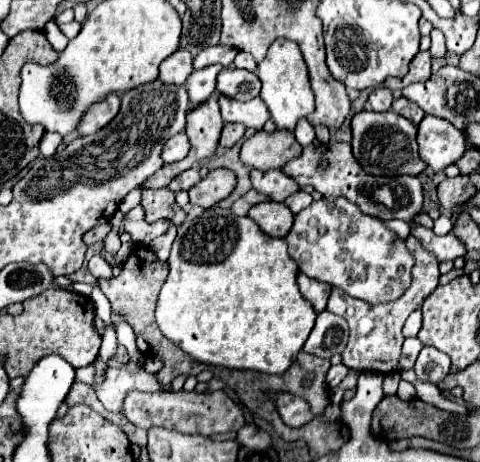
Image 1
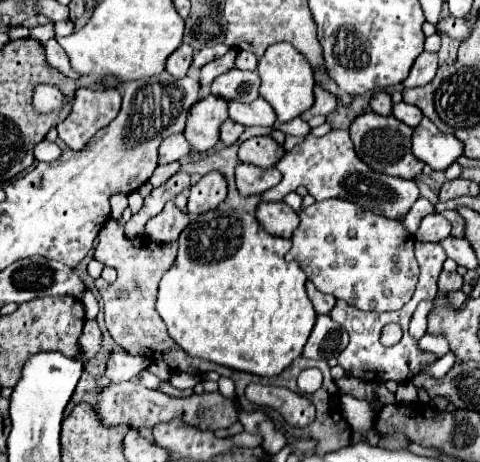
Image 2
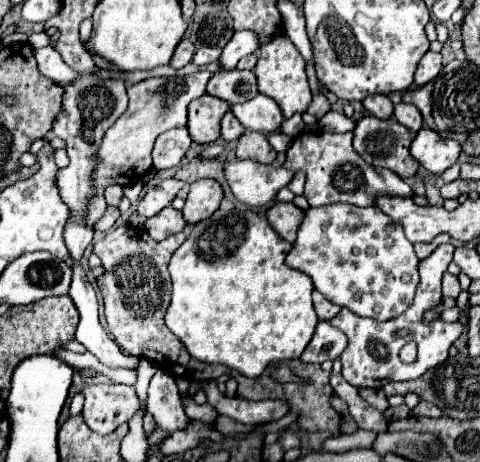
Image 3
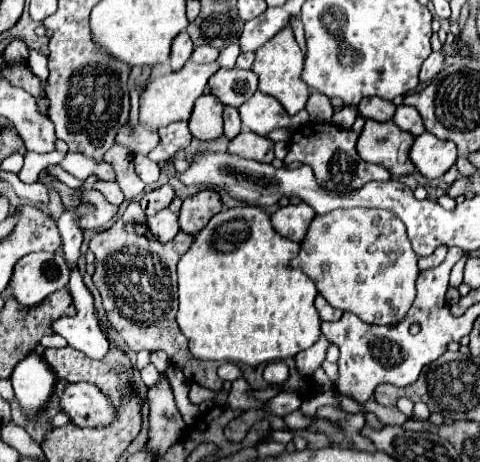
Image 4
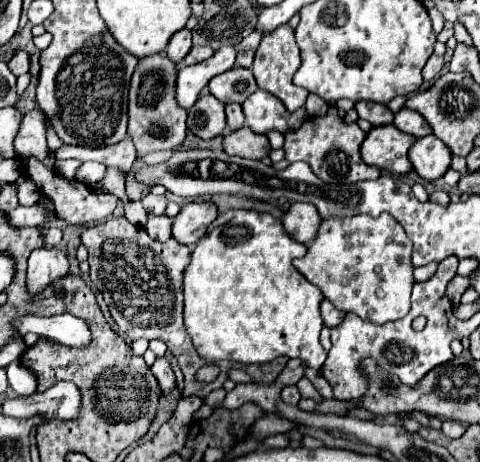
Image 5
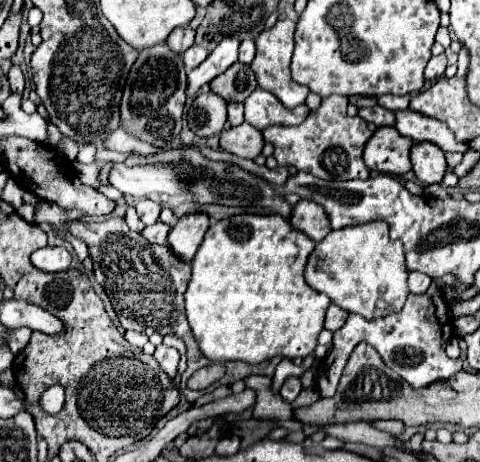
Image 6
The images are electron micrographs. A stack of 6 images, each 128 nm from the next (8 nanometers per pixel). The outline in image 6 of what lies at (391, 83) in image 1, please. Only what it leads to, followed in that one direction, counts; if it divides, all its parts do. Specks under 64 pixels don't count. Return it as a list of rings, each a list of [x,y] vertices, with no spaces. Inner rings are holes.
[[[440,54],[440,56],[432,56],[428,66],[426,66],[426,78],[428,80],[436,80],[444,74],[446,70],[446,54]]]

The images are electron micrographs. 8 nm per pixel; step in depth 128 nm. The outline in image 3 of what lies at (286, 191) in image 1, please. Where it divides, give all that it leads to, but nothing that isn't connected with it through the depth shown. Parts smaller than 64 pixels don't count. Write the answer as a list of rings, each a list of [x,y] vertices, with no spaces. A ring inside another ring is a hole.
[[[232,160],[224,164],[224,178],[240,202],[248,206],[264,206],[292,182],[294,172],[278,164]]]

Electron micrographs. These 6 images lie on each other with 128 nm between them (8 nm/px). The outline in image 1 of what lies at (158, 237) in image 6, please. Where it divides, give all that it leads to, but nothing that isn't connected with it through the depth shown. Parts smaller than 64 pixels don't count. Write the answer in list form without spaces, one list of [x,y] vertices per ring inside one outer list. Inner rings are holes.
[[[169,188],[149,189],[142,192],[141,205],[145,210],[145,220],[149,223],[160,218],[169,218],[174,226],[180,226],[186,220],[184,210],[180,212],[180,206],[174,202],[174,192]]]

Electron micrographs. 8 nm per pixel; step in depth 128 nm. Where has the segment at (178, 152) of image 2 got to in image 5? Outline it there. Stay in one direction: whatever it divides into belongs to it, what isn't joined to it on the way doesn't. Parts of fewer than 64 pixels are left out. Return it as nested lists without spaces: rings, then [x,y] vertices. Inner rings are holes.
[[[164,54],[144,56],[132,74],[128,94],[128,136],[140,154],[154,150],[172,150],[184,142],[186,136],[186,110],[176,104],[176,64]]]

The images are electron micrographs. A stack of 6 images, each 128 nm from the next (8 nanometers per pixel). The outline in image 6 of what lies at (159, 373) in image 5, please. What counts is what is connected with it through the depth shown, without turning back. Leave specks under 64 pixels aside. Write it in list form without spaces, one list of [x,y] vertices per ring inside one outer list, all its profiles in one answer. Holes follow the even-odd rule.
[[[160,344],[160,346],[156,346],[154,358],[158,360],[158,364],[162,366],[162,370],[168,376],[176,376],[176,368],[178,368],[178,360],[180,360],[180,354],[176,348],[168,348],[168,346]]]

